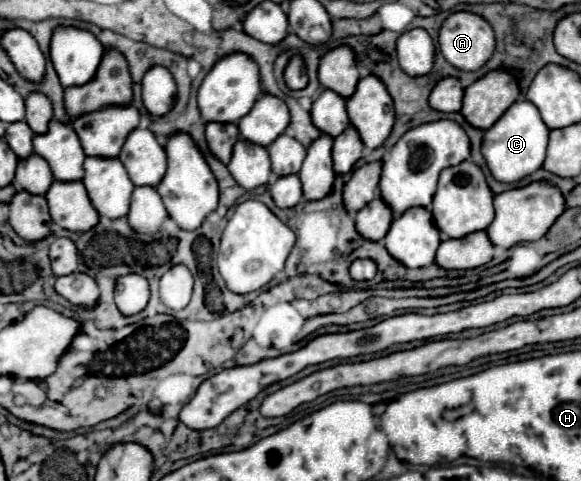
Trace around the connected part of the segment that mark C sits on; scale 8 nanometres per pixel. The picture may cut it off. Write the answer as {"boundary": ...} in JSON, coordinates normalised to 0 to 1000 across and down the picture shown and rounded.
{"boundary":[[[909,206],[888,210],[843,268],[833,272],[830,322],[840,339],[843,360],[864,380],[892,380],[905,364],[933,347],[940,326],[947,268],[936,260],[929,231]]]}

